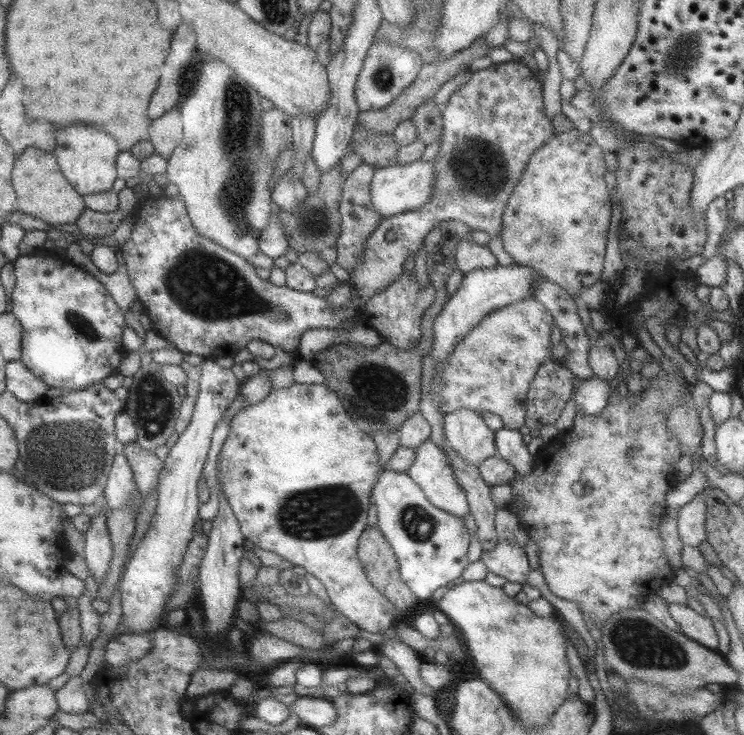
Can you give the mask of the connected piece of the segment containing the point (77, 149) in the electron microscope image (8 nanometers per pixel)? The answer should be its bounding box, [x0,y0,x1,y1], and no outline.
[51,124,119,195]

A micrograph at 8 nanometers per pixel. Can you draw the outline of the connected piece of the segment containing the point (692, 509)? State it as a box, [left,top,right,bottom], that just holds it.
[677,484,715,548]

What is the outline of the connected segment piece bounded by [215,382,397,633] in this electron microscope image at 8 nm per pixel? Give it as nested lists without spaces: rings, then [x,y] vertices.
[[[295,382],[289,388],[271,390],[261,402],[245,406],[231,418],[228,434],[217,456],[217,485],[227,497],[244,540],[281,556],[291,566],[302,567],[317,578],[327,591],[330,604],[360,630],[381,633],[395,623],[397,612],[370,584],[356,554],[359,536],[367,524],[370,492],[381,474],[377,446],[372,437],[363,434],[345,414],[335,392],[323,383]]]

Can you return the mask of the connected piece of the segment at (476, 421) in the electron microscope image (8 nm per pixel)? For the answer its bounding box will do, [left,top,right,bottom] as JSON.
[442,409,496,465]

